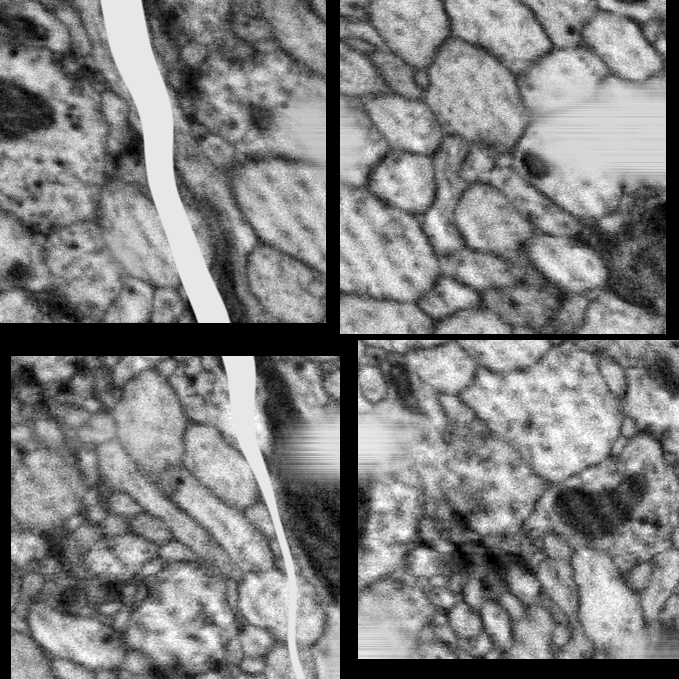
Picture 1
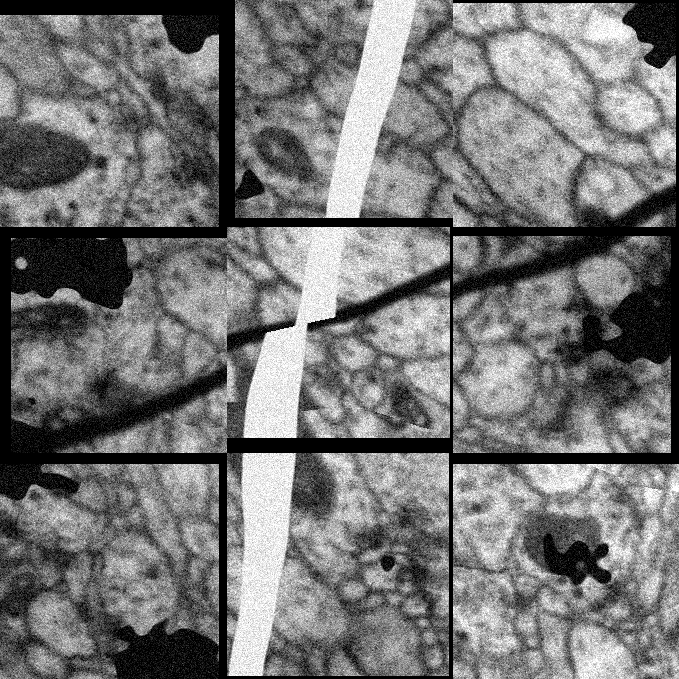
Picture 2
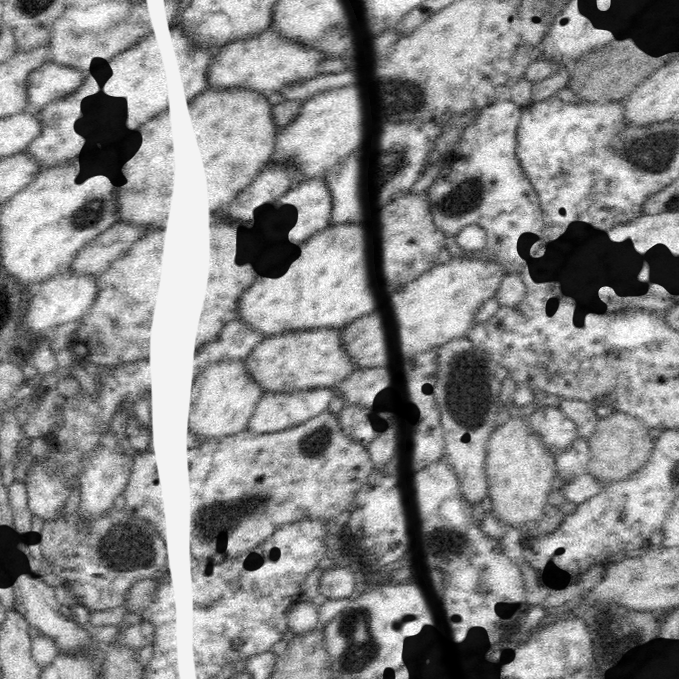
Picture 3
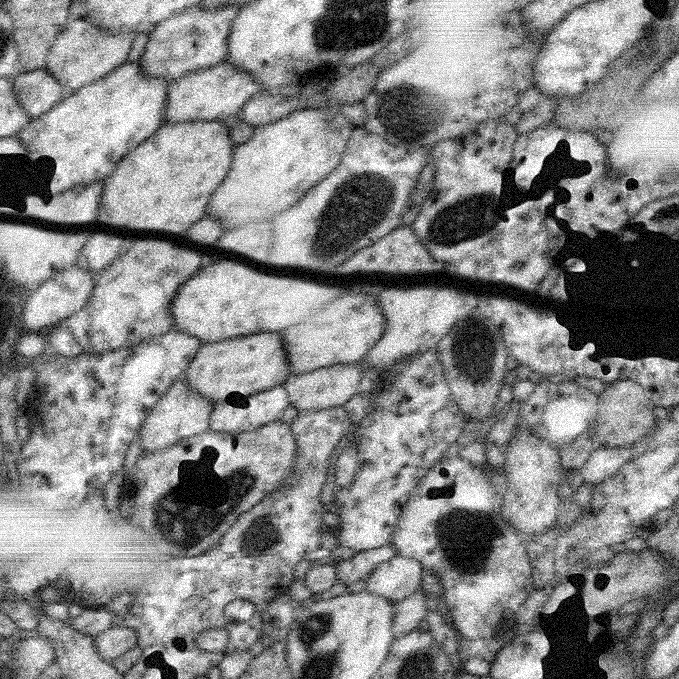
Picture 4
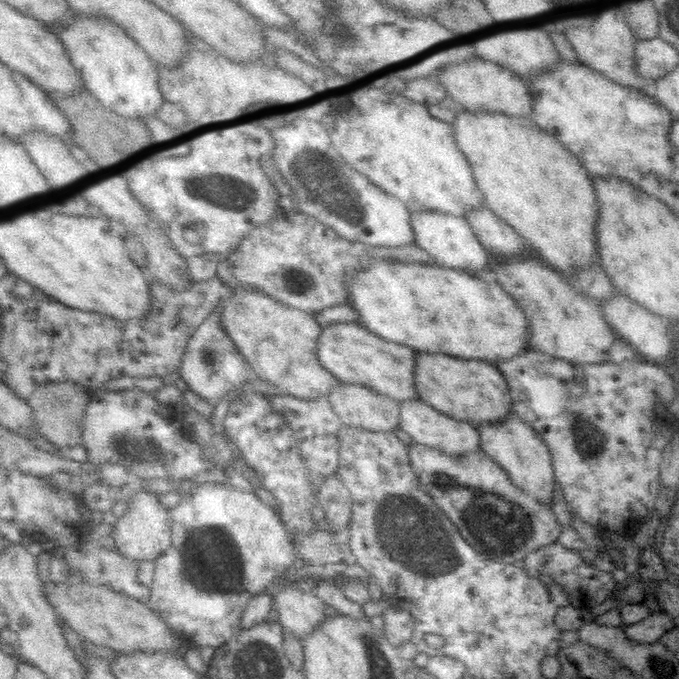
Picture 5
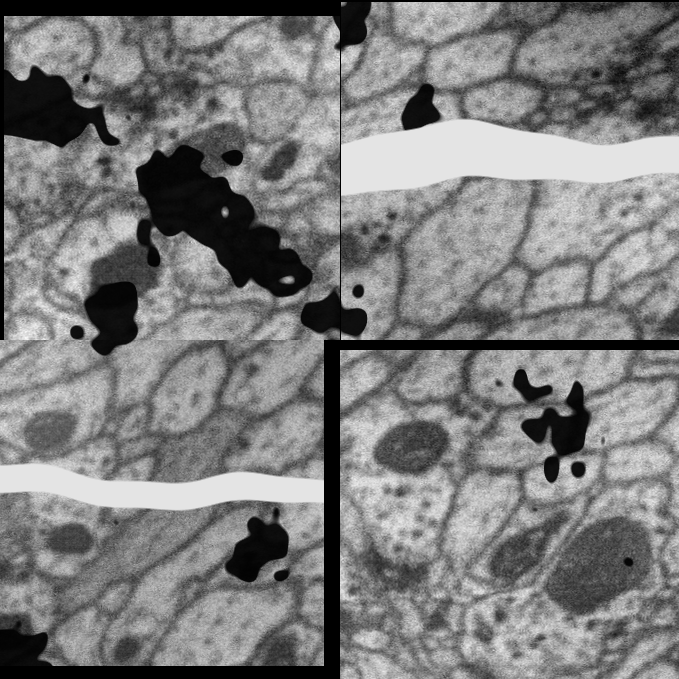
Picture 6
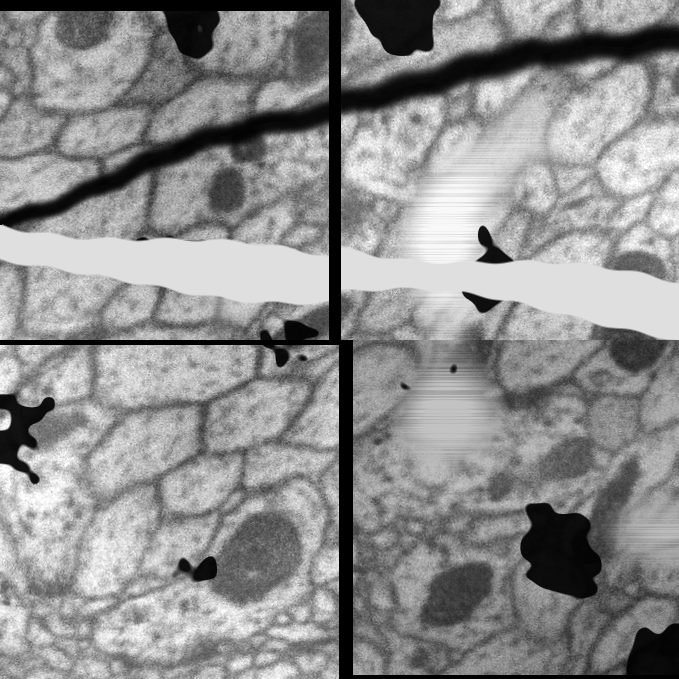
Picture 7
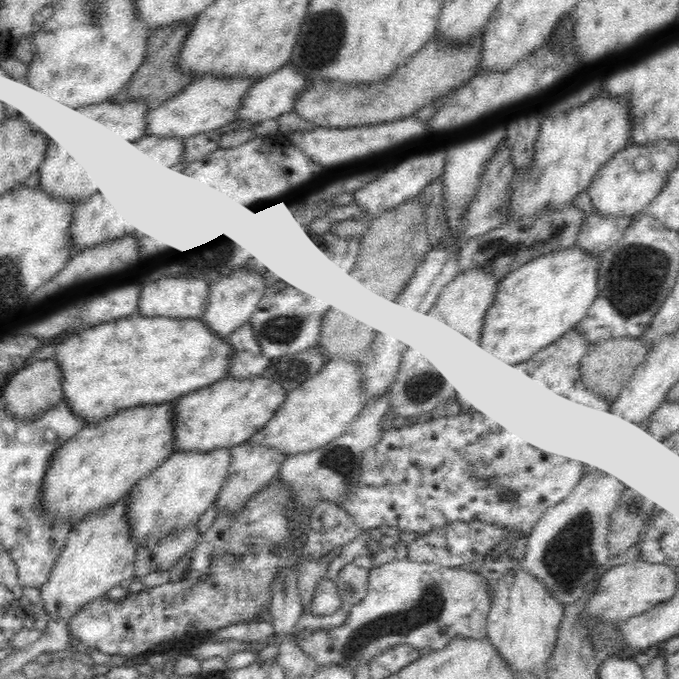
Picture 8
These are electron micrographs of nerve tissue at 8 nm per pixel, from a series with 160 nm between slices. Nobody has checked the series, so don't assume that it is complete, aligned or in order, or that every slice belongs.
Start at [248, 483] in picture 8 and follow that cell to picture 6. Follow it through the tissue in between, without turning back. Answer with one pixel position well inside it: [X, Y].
[650, 458]

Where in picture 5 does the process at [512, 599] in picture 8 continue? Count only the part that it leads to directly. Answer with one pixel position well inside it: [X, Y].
[143, 533]

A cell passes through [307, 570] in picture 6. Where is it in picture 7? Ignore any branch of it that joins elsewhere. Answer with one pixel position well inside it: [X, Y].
[636, 209]

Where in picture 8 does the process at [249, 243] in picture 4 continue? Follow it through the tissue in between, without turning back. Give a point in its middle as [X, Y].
[178, 296]

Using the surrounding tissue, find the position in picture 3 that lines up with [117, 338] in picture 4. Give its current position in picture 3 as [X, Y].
[110, 353]

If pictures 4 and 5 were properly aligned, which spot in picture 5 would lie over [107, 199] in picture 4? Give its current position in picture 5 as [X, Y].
[563, 169]

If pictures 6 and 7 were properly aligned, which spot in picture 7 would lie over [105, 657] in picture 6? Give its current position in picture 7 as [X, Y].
[457, 328]

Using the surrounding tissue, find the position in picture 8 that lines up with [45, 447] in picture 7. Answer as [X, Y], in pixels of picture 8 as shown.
[38, 428]

